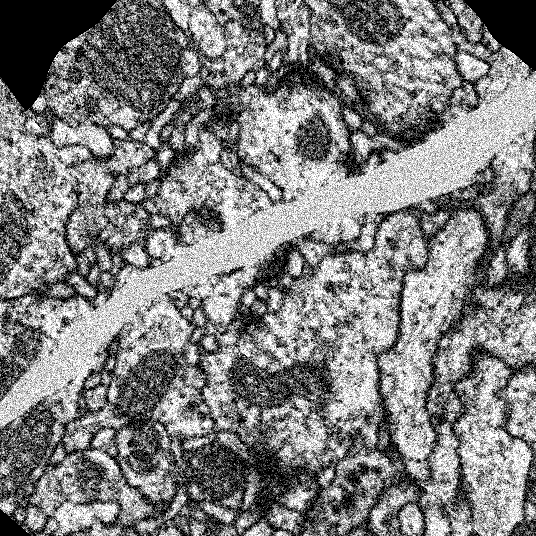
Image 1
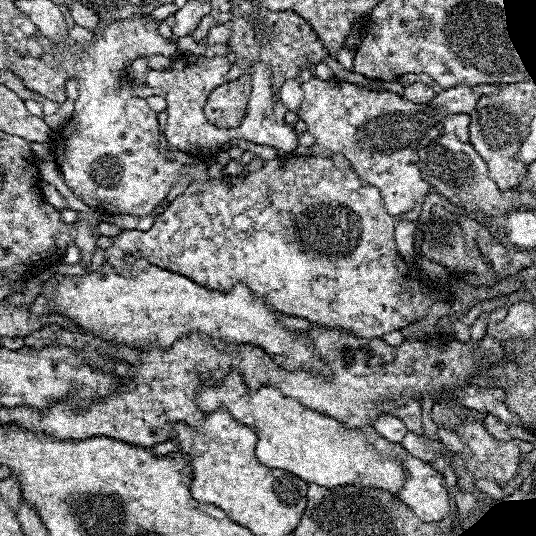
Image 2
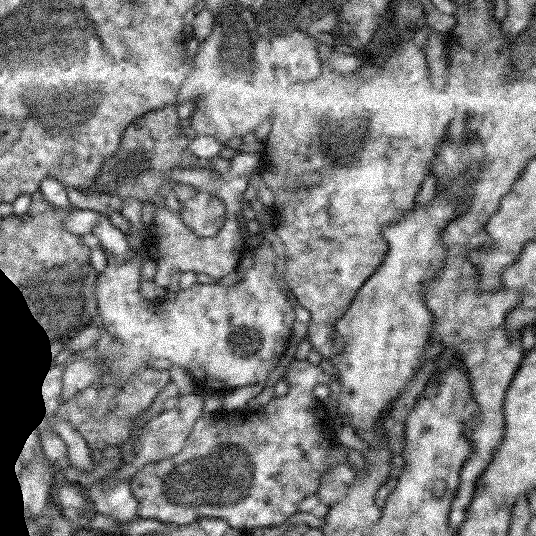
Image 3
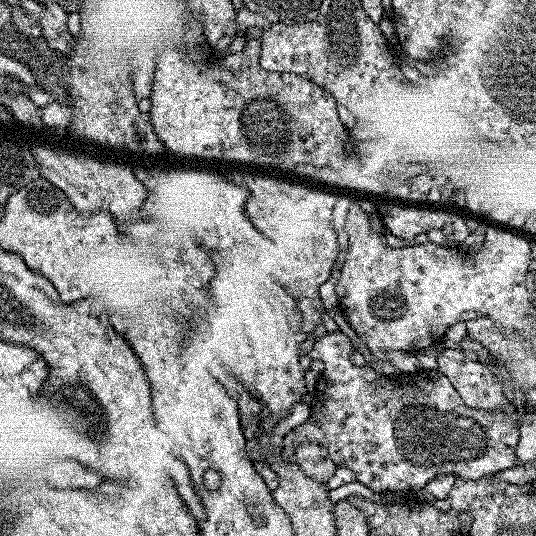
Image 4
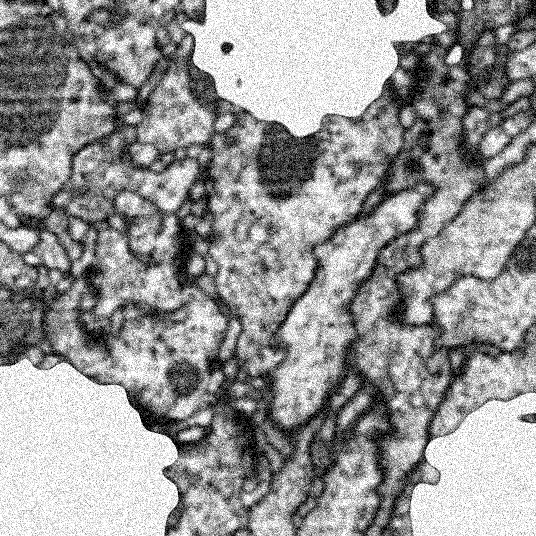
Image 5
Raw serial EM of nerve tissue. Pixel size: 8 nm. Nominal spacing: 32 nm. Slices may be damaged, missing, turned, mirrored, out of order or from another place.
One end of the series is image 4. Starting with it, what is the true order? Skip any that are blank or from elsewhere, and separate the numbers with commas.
4, 3, 2, 5, 1

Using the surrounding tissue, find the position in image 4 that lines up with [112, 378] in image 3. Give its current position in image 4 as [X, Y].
[525, 321]

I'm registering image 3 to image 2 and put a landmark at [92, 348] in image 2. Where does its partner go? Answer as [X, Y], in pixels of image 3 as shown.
[416, 389]

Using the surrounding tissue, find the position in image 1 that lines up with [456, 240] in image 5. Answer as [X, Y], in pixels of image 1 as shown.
[477, 453]

